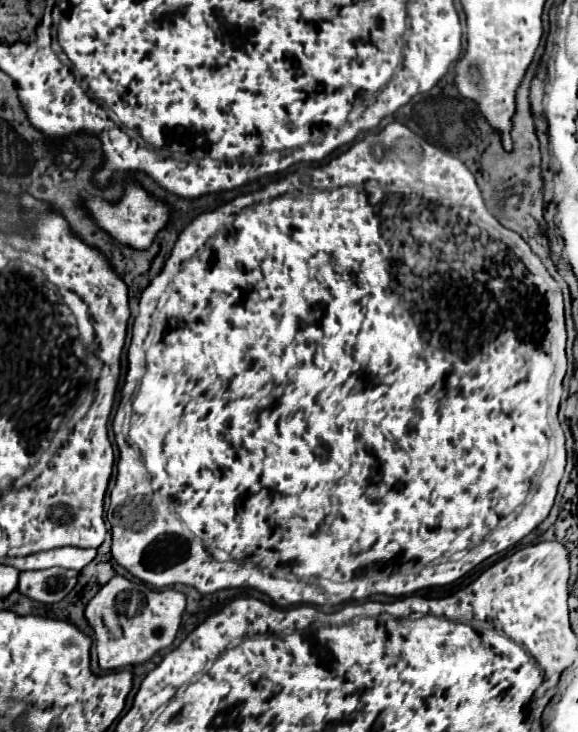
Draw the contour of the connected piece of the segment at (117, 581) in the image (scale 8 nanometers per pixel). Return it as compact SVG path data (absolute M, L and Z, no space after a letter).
M113 576L87 604L85 618L95 630L99 666L119 670L147 662L155 652L173 644L185 612L185 596L173 588L153 590L145 584L131 582L125 576Z

